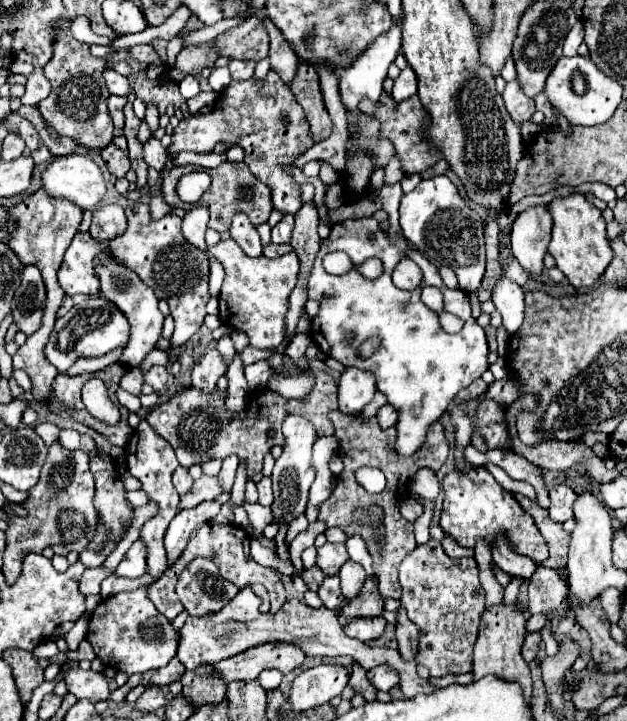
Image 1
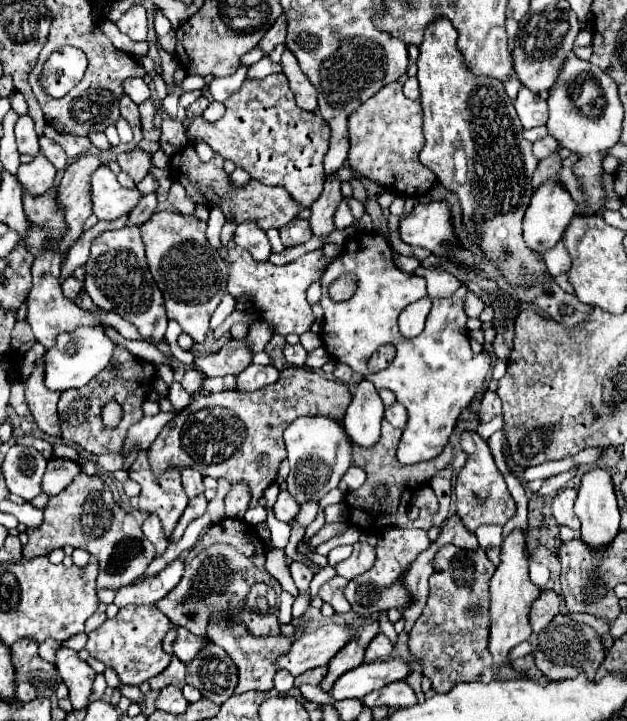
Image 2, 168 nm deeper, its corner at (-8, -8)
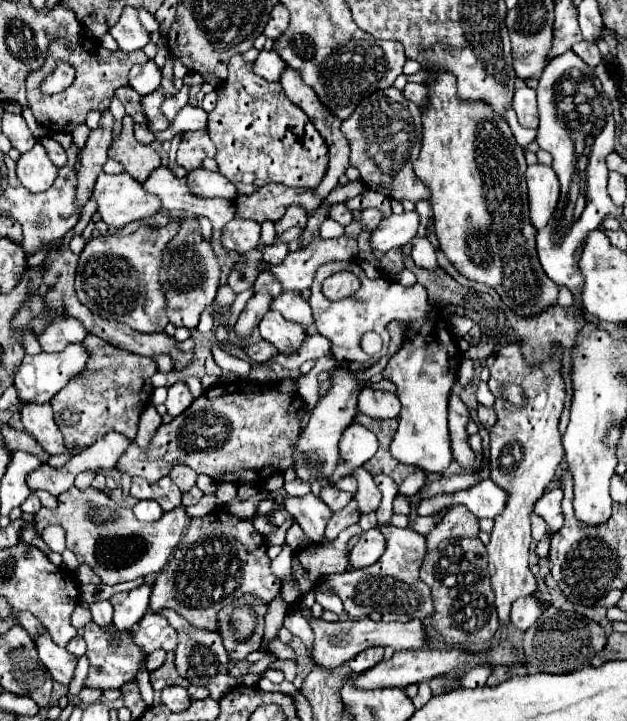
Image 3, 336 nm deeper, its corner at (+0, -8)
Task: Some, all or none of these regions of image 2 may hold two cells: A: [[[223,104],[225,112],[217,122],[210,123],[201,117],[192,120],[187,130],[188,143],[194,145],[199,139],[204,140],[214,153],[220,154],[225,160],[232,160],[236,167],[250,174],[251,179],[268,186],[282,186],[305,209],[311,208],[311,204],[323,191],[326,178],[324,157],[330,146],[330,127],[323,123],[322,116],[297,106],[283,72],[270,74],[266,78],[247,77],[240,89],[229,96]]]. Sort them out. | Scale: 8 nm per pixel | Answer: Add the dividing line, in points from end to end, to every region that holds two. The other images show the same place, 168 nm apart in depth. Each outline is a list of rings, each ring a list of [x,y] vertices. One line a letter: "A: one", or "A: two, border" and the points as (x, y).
A: one

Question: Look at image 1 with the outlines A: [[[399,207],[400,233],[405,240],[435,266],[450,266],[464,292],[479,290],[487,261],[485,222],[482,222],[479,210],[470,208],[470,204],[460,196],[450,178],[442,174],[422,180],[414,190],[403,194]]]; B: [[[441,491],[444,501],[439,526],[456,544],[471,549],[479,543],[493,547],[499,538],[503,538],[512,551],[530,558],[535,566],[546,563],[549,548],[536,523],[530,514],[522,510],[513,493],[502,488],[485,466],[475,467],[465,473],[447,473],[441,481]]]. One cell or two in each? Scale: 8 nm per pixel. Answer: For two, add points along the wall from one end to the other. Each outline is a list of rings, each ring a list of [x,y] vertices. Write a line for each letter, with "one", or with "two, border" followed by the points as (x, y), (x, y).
A: one
B: one

